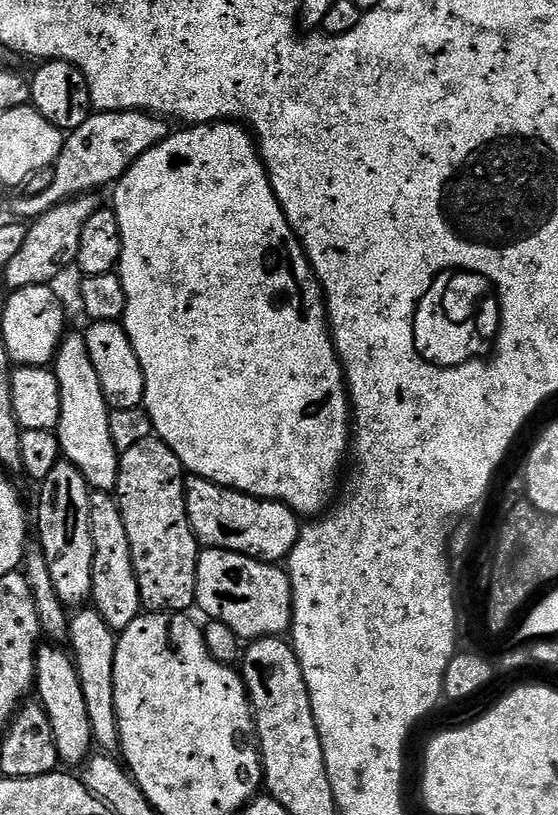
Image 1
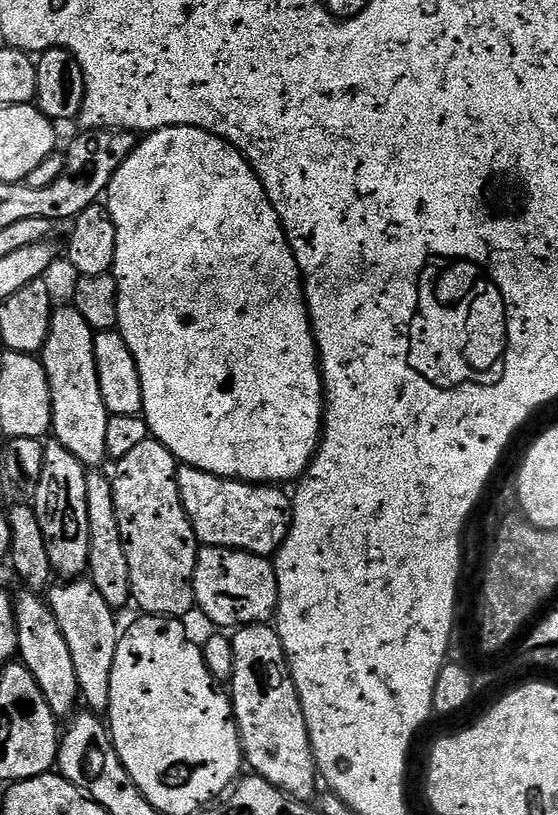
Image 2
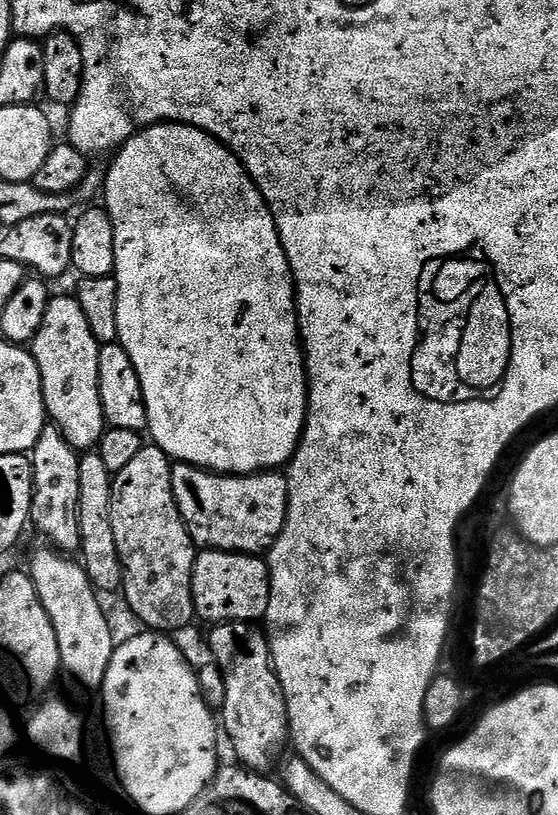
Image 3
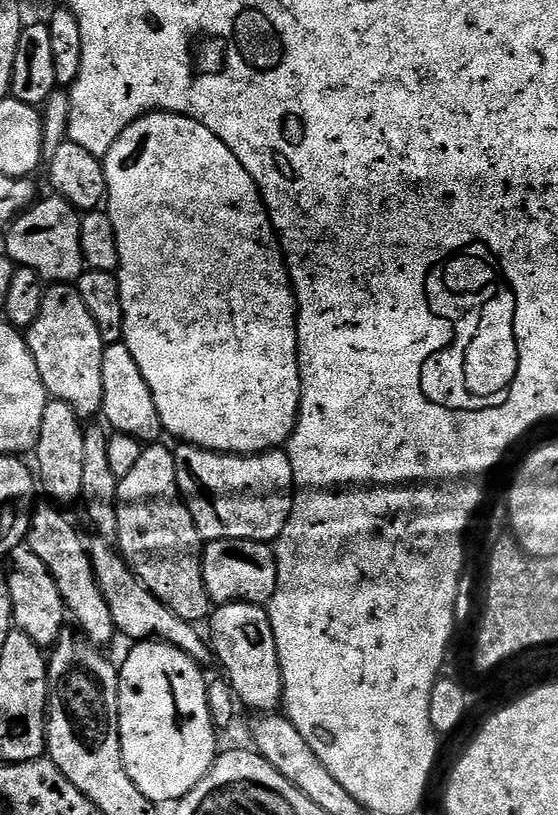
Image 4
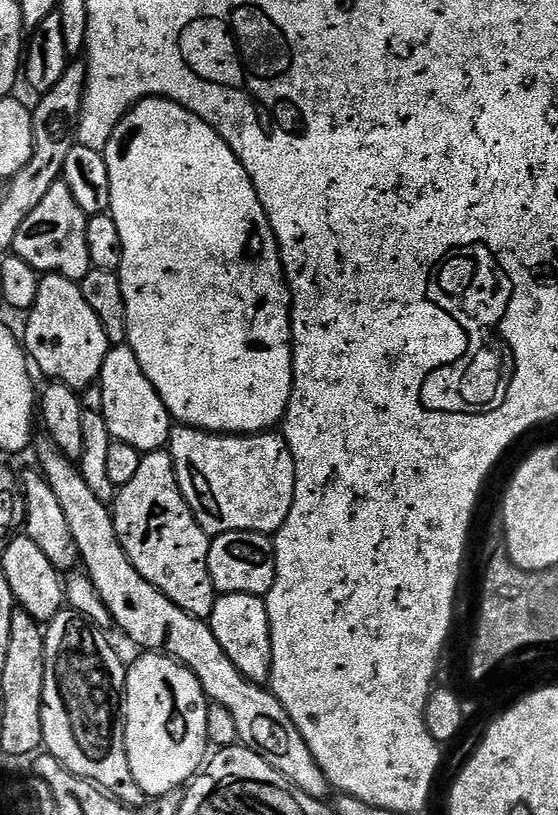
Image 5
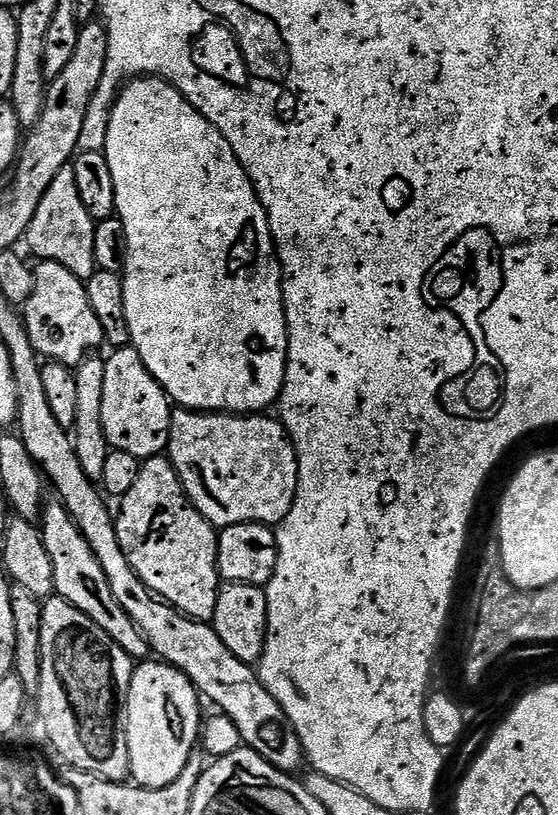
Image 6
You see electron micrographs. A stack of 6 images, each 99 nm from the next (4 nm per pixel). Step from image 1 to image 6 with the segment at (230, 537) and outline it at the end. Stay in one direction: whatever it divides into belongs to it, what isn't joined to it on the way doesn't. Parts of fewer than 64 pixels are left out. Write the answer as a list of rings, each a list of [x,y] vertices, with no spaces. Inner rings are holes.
[[[173,407],[172,425],[168,435],[168,447],[166,455],[171,460],[174,470],[180,475],[180,481],[184,492],[192,505],[212,523],[213,528],[223,530],[235,524],[263,524],[265,526],[279,526],[290,514],[290,506],[294,506],[294,498],[298,490],[298,458],[296,448],[292,445],[292,439],[279,419],[268,417],[268,414],[229,414],[226,412],[192,412],[189,408]]]

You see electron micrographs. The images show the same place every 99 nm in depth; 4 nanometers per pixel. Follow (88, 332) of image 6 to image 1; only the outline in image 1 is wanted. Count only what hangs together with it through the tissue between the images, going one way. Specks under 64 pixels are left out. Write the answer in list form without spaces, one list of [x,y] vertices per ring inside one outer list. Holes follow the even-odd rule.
[[[69,331],[61,340],[54,371],[60,383],[60,422],[54,431],[60,437],[63,459],[80,471],[89,489],[115,493],[120,453],[110,438],[110,409],[98,386],[98,373],[94,370],[94,362],[90,362],[83,331]]]

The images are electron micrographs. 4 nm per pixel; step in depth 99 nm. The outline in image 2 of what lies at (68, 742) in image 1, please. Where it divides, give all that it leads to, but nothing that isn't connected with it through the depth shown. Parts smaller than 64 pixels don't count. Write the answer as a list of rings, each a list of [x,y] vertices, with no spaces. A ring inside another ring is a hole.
[[[31,590],[21,593],[21,596],[15,597],[19,663],[25,664],[34,674],[38,690],[46,694],[46,702],[50,702],[52,713],[57,718],[71,717],[77,711],[81,698],[78,674],[74,674],[74,658],[70,658],[70,646],[66,646],[66,638],[51,608],[48,607],[47,599]]]

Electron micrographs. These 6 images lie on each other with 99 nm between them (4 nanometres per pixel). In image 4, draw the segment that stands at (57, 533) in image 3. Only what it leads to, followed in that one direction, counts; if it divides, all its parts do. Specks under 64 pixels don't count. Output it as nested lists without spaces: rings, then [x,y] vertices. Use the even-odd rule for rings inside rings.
[[[49,399],[42,414],[42,426],[38,430],[38,442],[34,449],[35,467],[38,469],[38,484],[49,501],[57,505],[77,503],[82,494],[82,458],[86,455],[82,418],[66,402]]]

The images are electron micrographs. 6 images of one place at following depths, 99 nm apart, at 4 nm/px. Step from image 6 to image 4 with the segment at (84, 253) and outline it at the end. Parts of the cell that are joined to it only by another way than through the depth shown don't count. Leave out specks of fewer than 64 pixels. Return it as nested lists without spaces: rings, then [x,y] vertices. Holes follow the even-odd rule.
[[[48,194],[48,197],[37,199],[32,207],[21,212],[7,229],[8,249],[6,255],[13,265],[29,268],[39,274],[45,282],[74,282],[86,271],[82,242],[80,241],[81,213],[69,204],[63,196]]]

